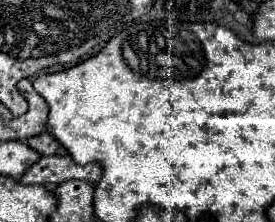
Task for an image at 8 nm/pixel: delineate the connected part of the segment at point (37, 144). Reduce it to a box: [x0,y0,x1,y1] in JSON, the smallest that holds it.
[27,132,67,156]

